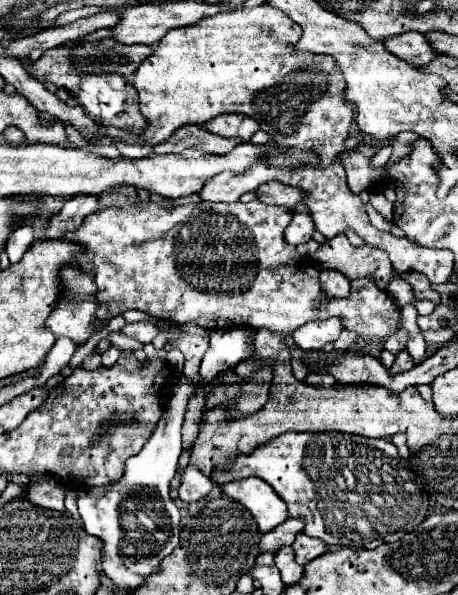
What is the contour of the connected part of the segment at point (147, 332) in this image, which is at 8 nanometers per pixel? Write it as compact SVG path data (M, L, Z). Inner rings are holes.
M138 321L138 323L128 323L122 333L126 337L134 337L138 339L142 345L144 343L152 343L152 339L158 335L158 327L152 325L152 323L144 323L144 321Z

